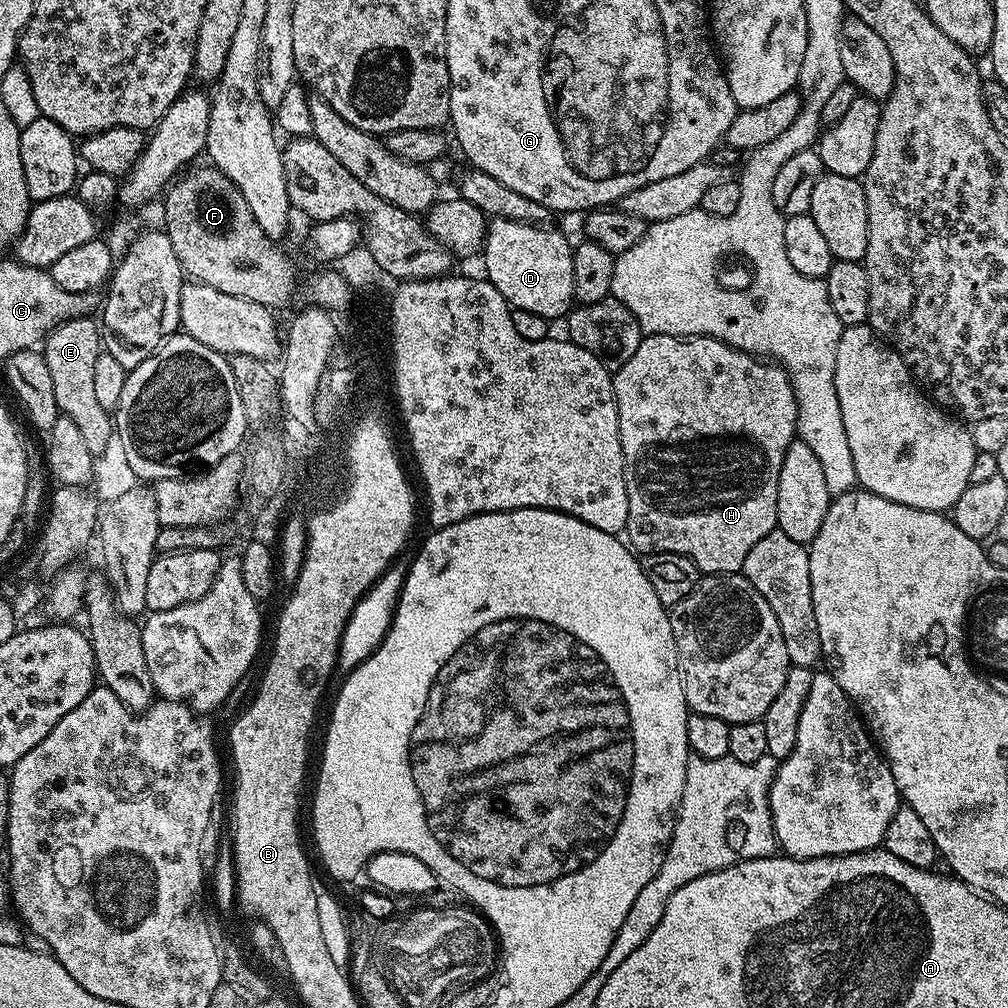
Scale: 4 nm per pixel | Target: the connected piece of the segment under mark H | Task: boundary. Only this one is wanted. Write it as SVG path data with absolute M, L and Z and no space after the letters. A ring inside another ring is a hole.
M645 335L638 350L612 378L612 389L616 395L618 410L618 430L624 455L624 477L628 495L628 526L626 540L637 553L655 554L669 552L682 554L695 562L701 573L713 576L736 574L743 569L746 554L754 550L757 542L762 542L766 534L777 531L776 515L778 514L778 474L782 474L782 458L786 450L797 439L796 419L798 402L794 398L794 386L788 372L775 362L730 346L725 340L715 340L712 336L653 336Z

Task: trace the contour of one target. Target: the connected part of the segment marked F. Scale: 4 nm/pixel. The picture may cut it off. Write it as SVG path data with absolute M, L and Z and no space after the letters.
M211 166L195 168L171 181L162 196L163 227L180 267L193 281L214 286L222 294L234 294L234 298L246 298L265 306L282 303L284 279L288 276L283 254L256 225L246 198L242 198L230 178Z

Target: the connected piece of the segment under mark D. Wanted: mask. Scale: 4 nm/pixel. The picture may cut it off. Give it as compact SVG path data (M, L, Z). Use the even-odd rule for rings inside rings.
M493 219L484 238L483 275L512 308L542 314L549 322L567 317L574 304L573 245L556 226Z

